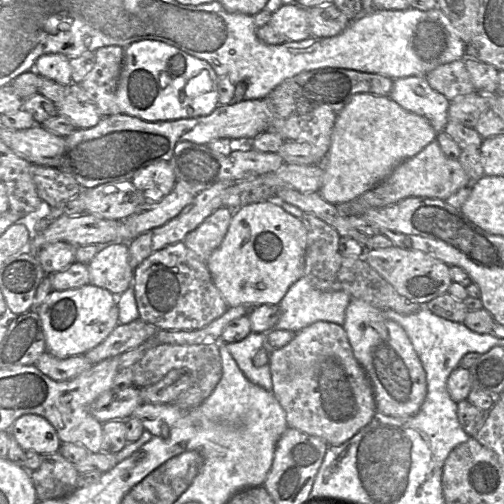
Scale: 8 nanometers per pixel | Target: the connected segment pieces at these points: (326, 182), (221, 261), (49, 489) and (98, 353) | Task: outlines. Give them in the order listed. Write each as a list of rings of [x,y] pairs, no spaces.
[[[356,94],[335,120],[330,148],[321,163],[323,184],[318,193],[334,205],[352,201],[386,180],[400,163],[418,154],[437,136],[425,117],[405,110],[389,96]]]
[[[263,201],[233,211],[221,245],[212,252],[206,265],[214,285],[228,307],[276,305],[288,289],[304,276],[307,232],[300,219],[292,216],[274,201]]]
[[[59,451],[44,455],[40,467],[31,472],[38,501],[68,496],[78,488],[79,475],[76,466]]]
[[[137,319],[129,324],[118,324],[112,333],[98,346],[85,353],[94,365],[105,359],[119,355],[152,340],[158,328],[153,324]]]

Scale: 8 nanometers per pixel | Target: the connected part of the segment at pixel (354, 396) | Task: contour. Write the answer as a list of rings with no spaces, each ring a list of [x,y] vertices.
[[[320,321],[296,332],[286,346],[270,352],[269,367],[272,393],[285,412],[288,427],[319,437],[329,446],[340,445],[352,438],[376,412],[371,381],[355,358],[343,326],[336,323]]]

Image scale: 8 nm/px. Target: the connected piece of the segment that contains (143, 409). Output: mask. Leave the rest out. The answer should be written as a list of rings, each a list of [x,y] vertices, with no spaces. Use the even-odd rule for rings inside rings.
[[[141,403],[131,417],[138,419],[146,431],[154,437],[160,437],[161,426],[167,424],[172,428],[189,410],[181,410],[174,404]]]

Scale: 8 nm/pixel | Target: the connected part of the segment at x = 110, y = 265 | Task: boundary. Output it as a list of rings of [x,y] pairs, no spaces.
[[[113,242],[102,246],[96,256],[87,264],[89,272],[89,283],[91,285],[106,289],[116,297],[131,287],[134,269],[130,263],[128,243]]]

